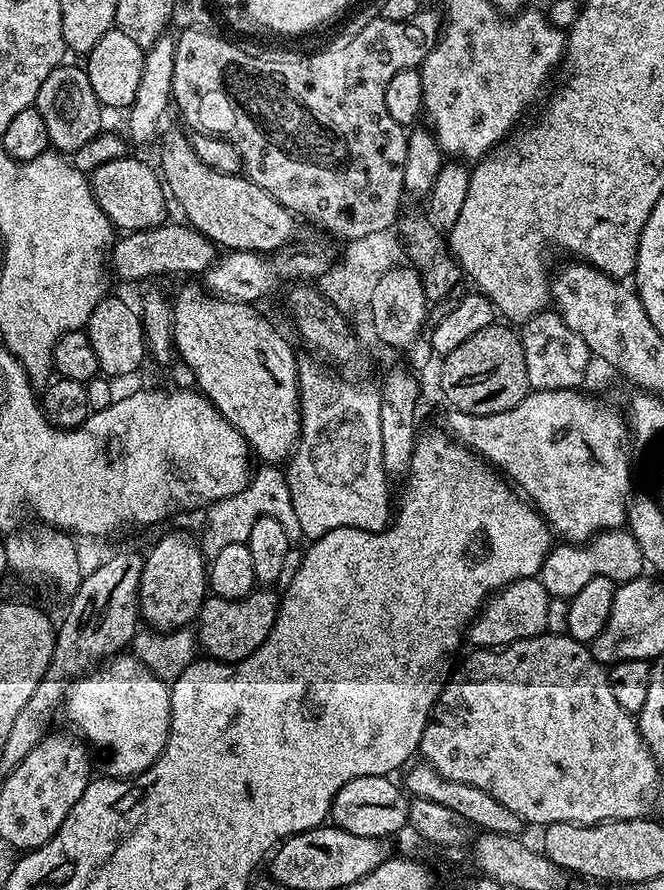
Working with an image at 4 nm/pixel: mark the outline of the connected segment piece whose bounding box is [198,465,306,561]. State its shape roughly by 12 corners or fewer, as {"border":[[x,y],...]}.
{"border":[[281,467],[208,505],[198,543],[207,561],[274,518],[289,547],[306,538]]}

